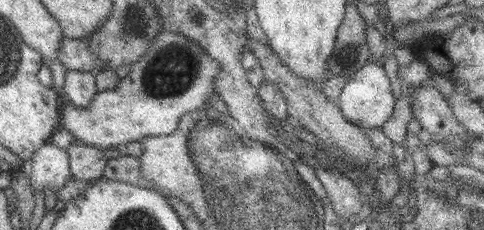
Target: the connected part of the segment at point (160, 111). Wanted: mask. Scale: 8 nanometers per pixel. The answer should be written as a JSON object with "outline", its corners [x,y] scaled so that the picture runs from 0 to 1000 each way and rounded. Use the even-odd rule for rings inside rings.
{"outline":[[[335,130],[320,157],[316,187],[304,209],[300,239],[267,300],[262,335],[248,348],[246,370],[223,400],[198,404],[178,465],[157,461],[140,439],[126,448],[122,487],[124,557],[134,557],[157,596],[159,622],[194,635],[205,648],[250,643],[269,613],[291,613],[304,591],[355,583],[370,543],[380,491],[430,465],[426,443],[444,400],[440,348],[448,335],[452,270],[424,235],[424,217],[386,157],[370,139]]]}

